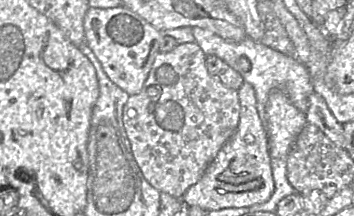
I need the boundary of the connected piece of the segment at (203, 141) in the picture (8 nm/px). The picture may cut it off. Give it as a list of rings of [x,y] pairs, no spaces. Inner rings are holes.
[[[195,42],[179,44],[172,51],[167,53],[159,52],[154,60],[154,63],[152,64],[142,90],[139,94],[130,95],[123,108],[124,127],[131,144],[134,159],[138,164],[144,178],[160,193],[167,193],[177,199],[181,199],[183,194],[200,180],[208,165],[217,156],[219,150],[235,133],[239,125],[239,121],[240,103],[237,90],[224,86],[220,80],[215,79],[209,74],[206,67],[206,54]]]

